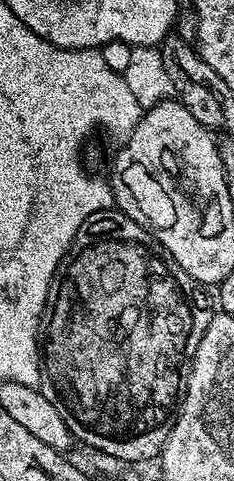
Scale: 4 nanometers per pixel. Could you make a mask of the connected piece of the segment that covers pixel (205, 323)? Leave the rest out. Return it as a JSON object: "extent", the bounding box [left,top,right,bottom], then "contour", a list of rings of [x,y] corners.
{"extent":[37,209,213,462],"contour":[[[119,209],[102,210],[87,220],[82,232],[68,248],[67,255],[59,261],[59,267],[51,281],[41,323],[41,365],[37,379],[38,389],[43,391],[45,400],[49,400],[49,404],[53,404],[57,412],[61,412],[61,420],[65,420],[72,439],[79,441],[80,438],[85,445],[92,446],[111,458],[120,458],[123,462],[158,459],[179,415],[179,404],[185,389],[185,371],[189,366],[189,347],[201,344],[201,336],[205,336],[205,328],[209,328],[211,323],[213,310],[212,307],[207,307],[207,298],[202,292],[204,293],[183,271],[181,264],[173,260],[171,253],[153,235],[141,228],[141,224],[129,220],[129,216],[125,216]]]}

